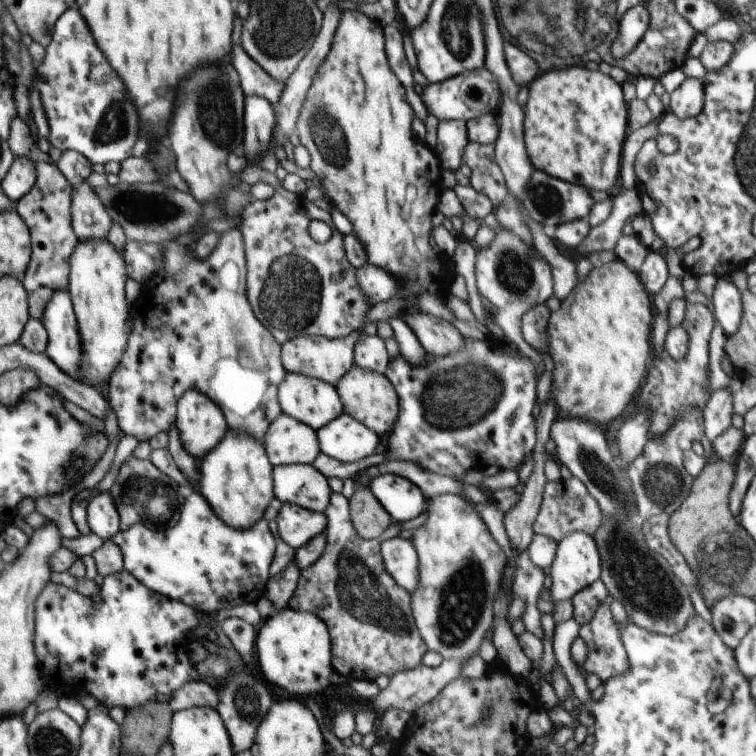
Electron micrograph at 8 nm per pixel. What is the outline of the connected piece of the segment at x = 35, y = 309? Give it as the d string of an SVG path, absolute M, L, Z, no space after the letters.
M16 116L9 131L8 147L12 150L12 154L30 157L35 162L37 170L37 183L15 204L15 208L31 234L31 259L21 281L27 290L29 315L33 319L41 320L46 305L54 293L69 288L69 258L79 241L71 225L73 187L50 155L38 148L36 138L33 136L33 127L29 123Z

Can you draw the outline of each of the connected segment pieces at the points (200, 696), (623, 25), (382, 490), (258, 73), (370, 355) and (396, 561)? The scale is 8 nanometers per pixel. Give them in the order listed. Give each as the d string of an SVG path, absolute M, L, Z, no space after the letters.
M192 681L172 693L169 700L171 709L181 711L192 707L210 707L216 709L219 696L216 689L204 681Z
M641 5L632 6L618 21L618 36L611 44L613 55L622 59L631 53L635 46L642 40L643 35L649 29L649 10Z
M382 474L371 479L368 487L393 521L406 522L426 510L422 490L403 476Z
M234 46L234 50L232 50L232 66L238 72L240 86L246 97L256 95L265 98L271 104L279 102L285 89L285 82L277 81L272 75L269 75L240 46Z
M363 332L354 347L355 364L384 375L391 361L384 341L378 335L370 336Z
M398 535L382 541L381 555L386 572L412 594L419 584L419 558L413 540Z

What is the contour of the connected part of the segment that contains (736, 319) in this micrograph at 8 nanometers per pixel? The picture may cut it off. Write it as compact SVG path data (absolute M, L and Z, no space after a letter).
M725 279L717 280L717 285L710 298L714 304L715 320L722 325L729 336L733 335L740 326L743 302L739 288L733 282L727 282Z

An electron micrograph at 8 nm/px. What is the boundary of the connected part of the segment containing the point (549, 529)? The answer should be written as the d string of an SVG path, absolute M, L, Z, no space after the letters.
M572 477L569 480L556 482L547 481L543 494L543 501L533 524L536 535L546 535L560 542L562 538L573 532L586 532L591 537L600 528L604 514L597 500L588 492L581 480Z

